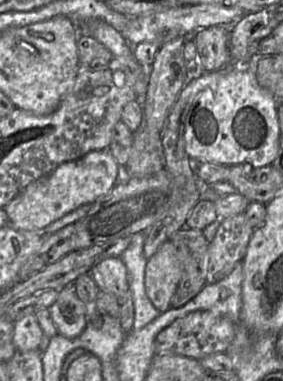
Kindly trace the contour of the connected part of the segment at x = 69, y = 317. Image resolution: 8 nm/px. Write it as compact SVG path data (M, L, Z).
M72 285L59 291L57 300L48 310L57 332L66 338L78 337L87 325L87 308Z

